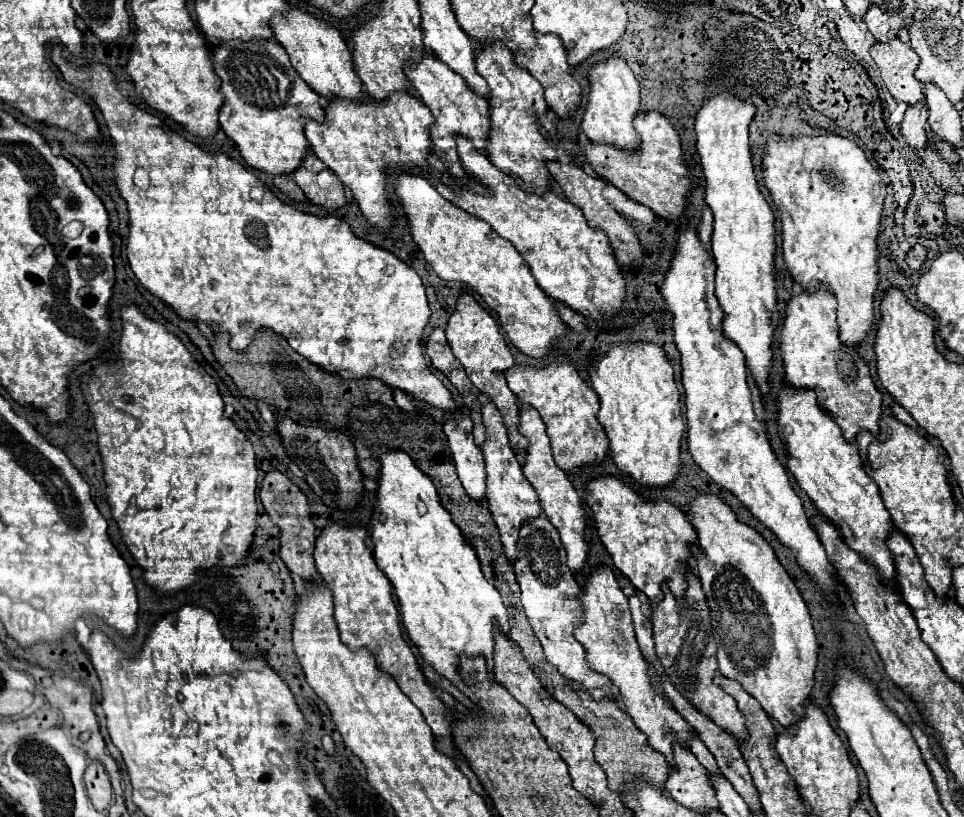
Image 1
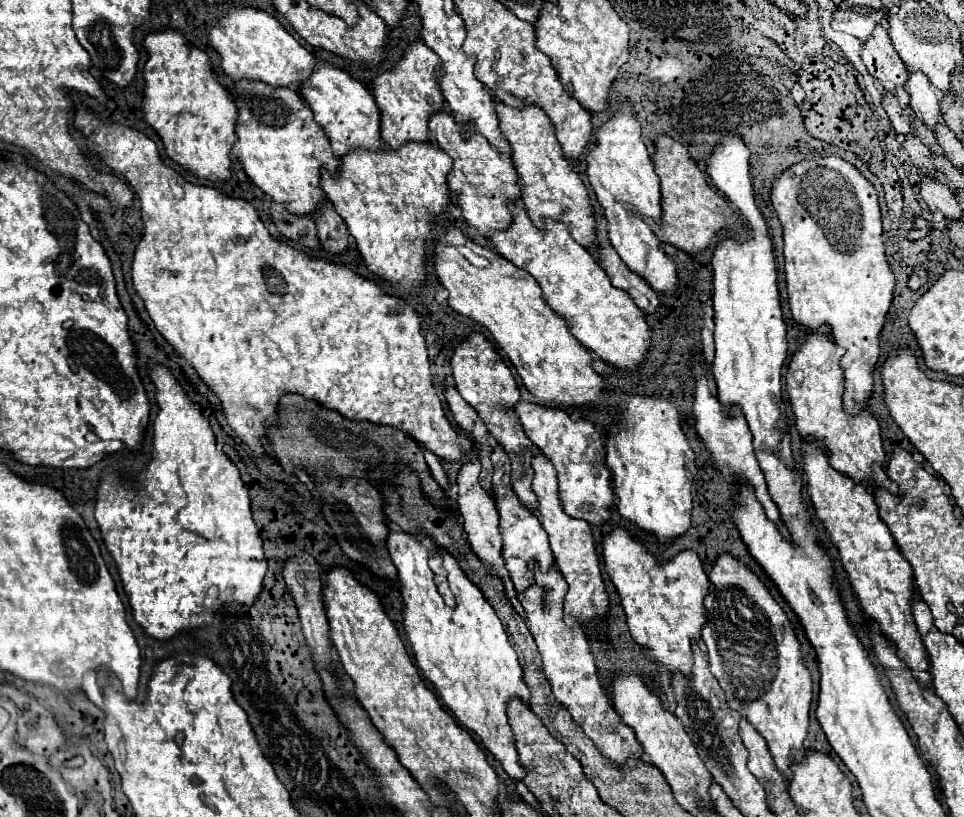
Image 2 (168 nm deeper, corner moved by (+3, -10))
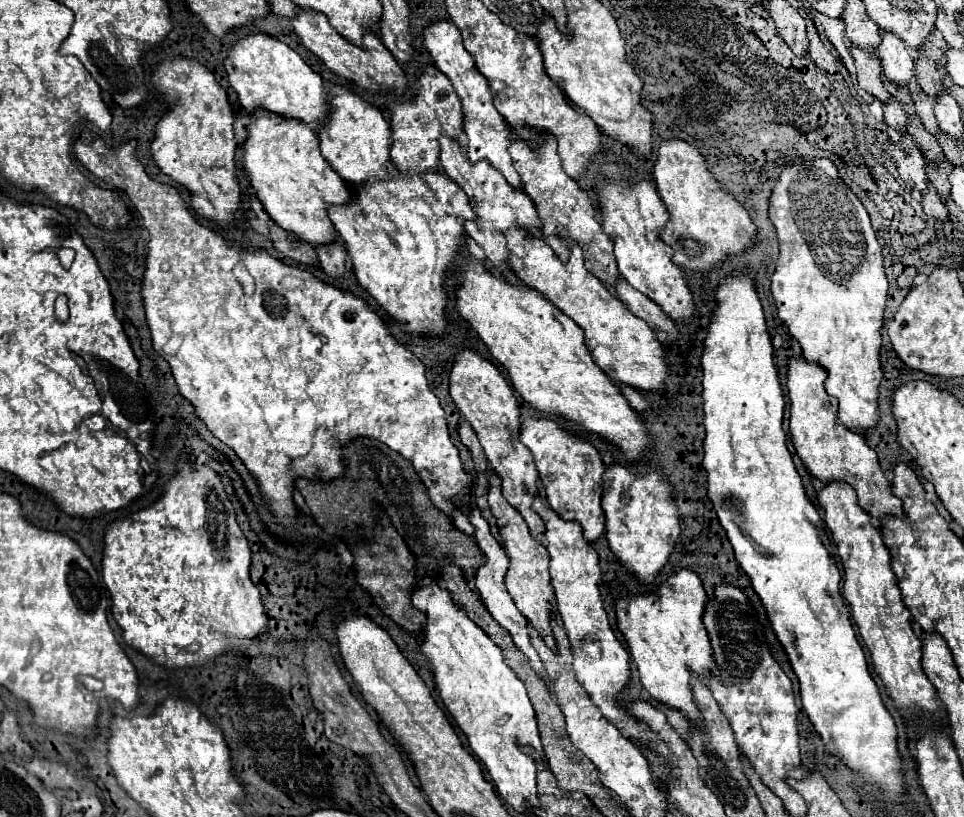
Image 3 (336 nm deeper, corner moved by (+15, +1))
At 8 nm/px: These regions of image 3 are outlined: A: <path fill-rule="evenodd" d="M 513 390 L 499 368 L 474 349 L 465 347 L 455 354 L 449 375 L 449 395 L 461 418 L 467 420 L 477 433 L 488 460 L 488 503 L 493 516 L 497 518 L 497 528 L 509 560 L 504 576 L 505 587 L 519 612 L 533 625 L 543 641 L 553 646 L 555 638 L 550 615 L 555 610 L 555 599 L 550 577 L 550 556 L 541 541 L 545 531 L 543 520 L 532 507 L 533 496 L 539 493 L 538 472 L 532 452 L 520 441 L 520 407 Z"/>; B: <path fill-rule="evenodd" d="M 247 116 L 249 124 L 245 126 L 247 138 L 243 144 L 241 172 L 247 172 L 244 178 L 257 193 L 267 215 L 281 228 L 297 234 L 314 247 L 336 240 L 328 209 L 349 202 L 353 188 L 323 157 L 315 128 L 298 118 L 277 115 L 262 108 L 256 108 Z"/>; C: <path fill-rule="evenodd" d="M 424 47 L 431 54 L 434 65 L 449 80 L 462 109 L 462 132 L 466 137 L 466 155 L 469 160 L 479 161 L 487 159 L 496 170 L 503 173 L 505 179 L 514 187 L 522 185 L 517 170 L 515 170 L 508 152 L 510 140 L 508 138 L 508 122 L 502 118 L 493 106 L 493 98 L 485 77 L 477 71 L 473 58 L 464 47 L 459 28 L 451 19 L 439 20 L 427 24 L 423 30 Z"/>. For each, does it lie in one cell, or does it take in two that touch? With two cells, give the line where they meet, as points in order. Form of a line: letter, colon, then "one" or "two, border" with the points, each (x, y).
A: two, border (489, 470), (491, 469), (500, 480), (502, 495), (518, 511), (530, 533), (540, 538)
B: one
C: one

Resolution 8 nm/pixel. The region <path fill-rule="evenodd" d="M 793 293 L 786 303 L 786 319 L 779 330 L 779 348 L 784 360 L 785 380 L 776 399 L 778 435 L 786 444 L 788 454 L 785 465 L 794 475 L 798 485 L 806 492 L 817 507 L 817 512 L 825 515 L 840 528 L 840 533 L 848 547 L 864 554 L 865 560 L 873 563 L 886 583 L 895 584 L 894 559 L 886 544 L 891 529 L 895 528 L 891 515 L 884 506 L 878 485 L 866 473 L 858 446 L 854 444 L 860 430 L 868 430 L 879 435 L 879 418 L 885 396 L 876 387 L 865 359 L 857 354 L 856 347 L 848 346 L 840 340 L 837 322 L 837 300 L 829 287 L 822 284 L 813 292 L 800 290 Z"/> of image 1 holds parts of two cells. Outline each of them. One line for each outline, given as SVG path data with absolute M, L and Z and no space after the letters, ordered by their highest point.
M822 284L813 292L800 290L793 293L786 303L786 319L779 330L779 348L784 360L785 380L793 387L815 391L818 405L829 413L844 432L846 441L854 442L860 430L868 430L872 435L879 435L879 418L885 402L885 396L876 387L865 359L857 354L856 347L848 346L840 340L840 328L837 322L837 300L829 287Z
M785 382L776 399L778 435L786 444L785 465L798 485L817 507L840 528L848 547L864 554L873 563L886 583L895 584L894 559L886 544L891 529L895 528L891 515L884 506L878 485L866 473L858 446L846 441L844 432L829 413L818 405L815 391L793 387Z

